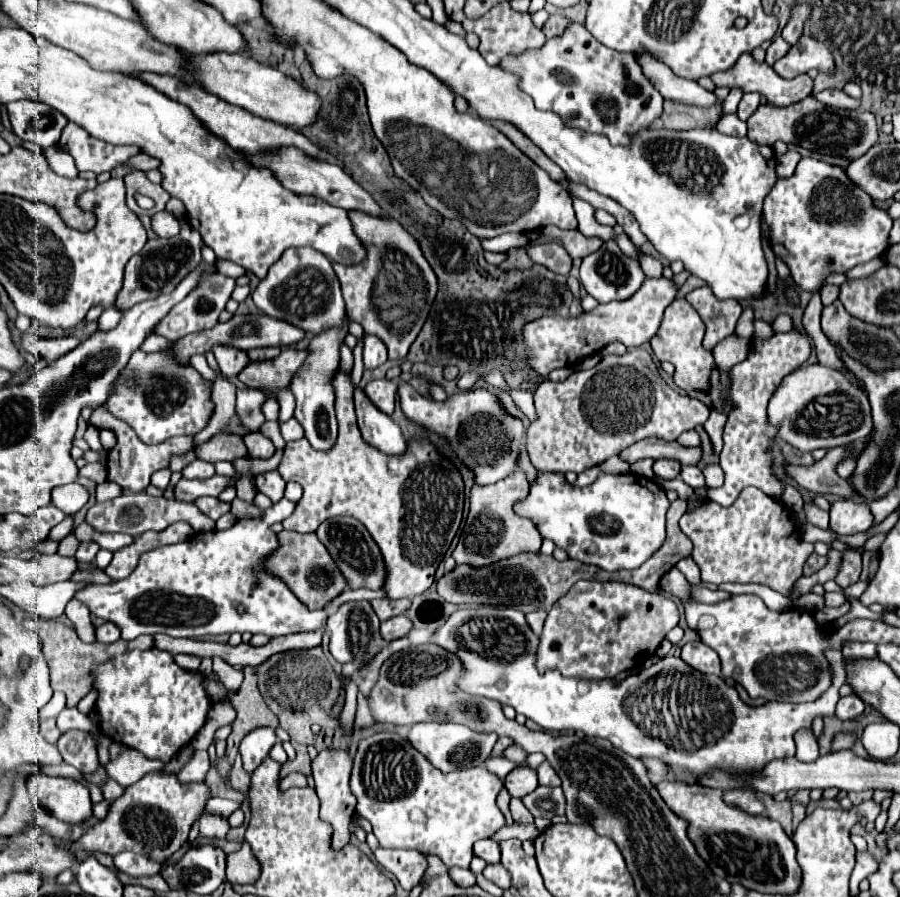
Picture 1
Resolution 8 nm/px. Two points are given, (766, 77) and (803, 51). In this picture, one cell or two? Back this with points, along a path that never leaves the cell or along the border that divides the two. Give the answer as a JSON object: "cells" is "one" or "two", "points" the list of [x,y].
{"cells":"two","points":[[773,66],[773,69],[781,77],[784,77],[785,79],[792,79],[793,77],[800,75],[801,73],[807,73]]}

